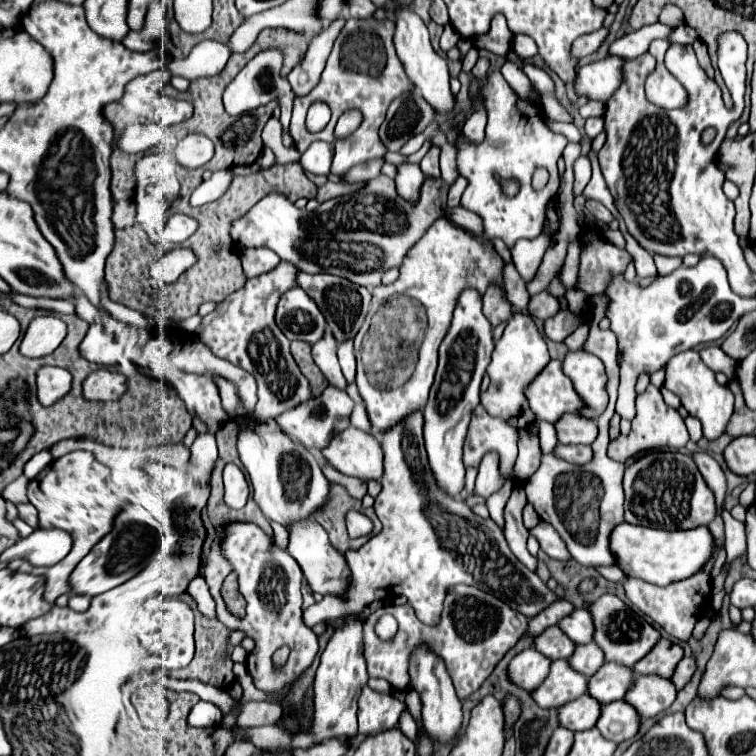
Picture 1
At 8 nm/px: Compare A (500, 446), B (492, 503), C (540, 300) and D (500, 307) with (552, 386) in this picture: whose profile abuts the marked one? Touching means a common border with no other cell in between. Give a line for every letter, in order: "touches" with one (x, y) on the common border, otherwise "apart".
A: apart
B: apart
C: apart
D: apart

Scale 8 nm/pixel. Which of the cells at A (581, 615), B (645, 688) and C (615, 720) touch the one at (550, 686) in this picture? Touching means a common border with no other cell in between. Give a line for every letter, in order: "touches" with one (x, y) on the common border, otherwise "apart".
A: apart
B: apart
C: apart

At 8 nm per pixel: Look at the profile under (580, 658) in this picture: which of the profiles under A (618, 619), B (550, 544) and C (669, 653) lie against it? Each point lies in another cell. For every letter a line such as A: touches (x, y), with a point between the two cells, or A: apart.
A: touches (600, 648)
B: apart
C: apart

